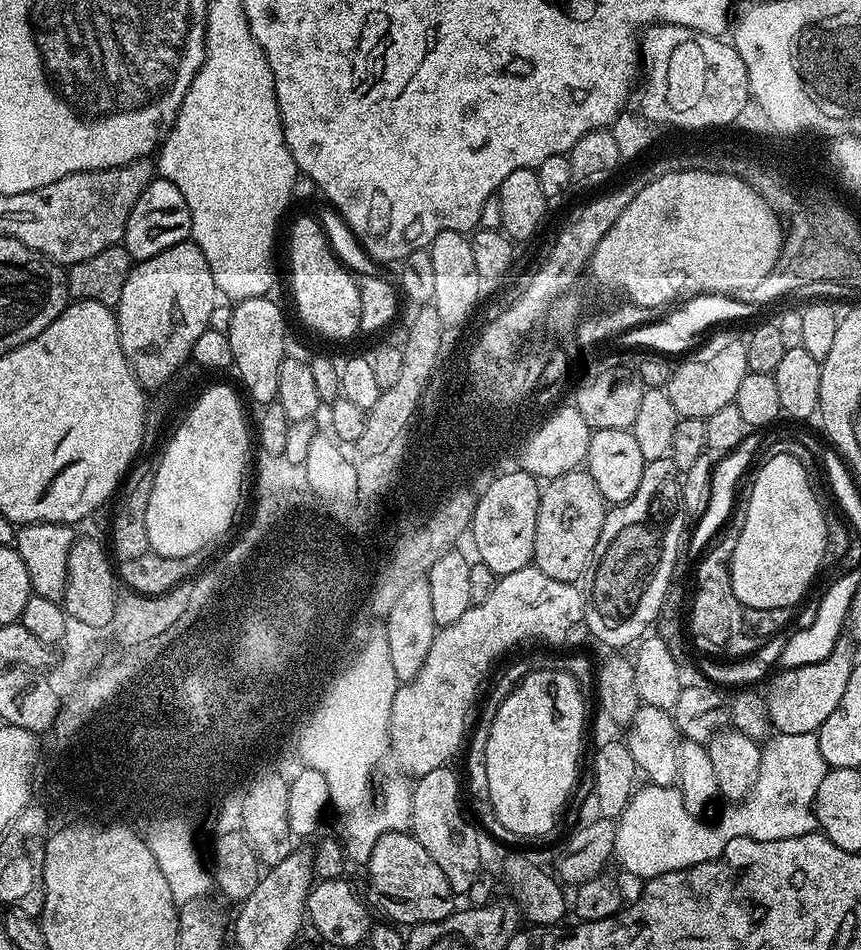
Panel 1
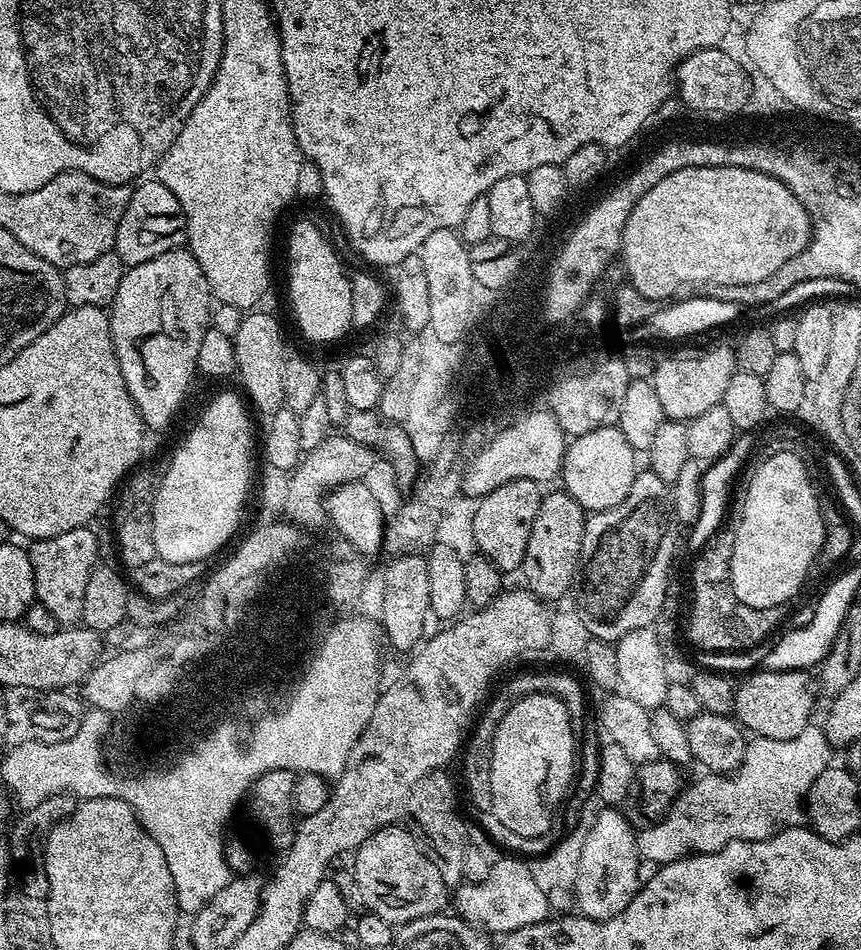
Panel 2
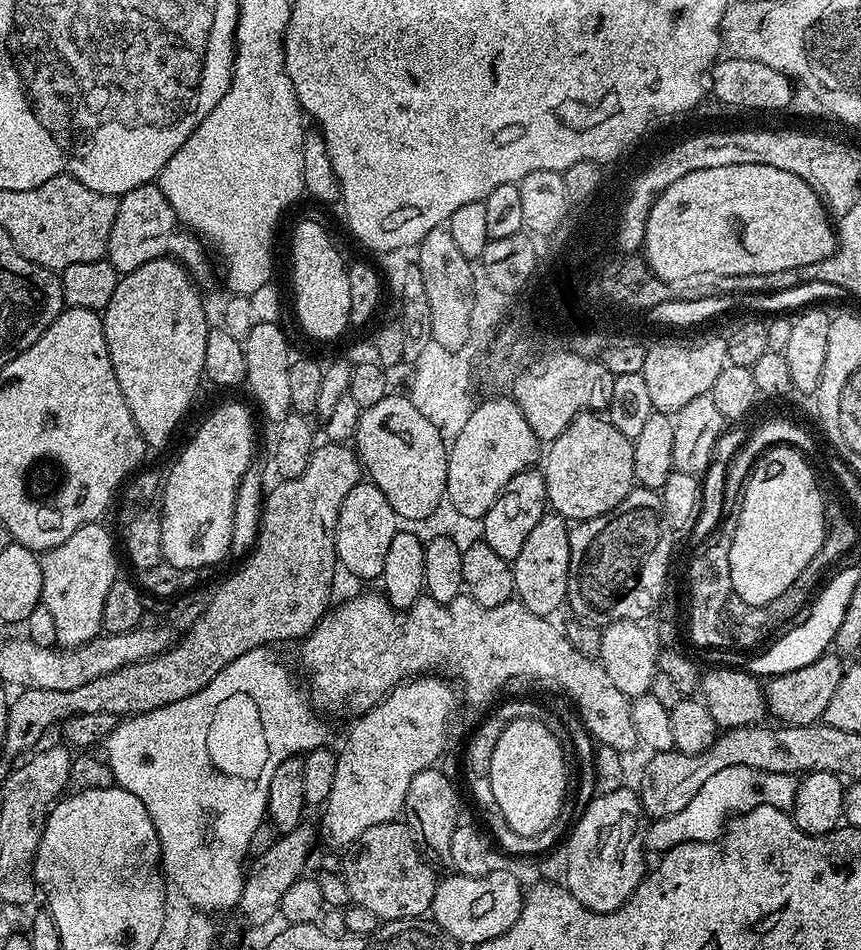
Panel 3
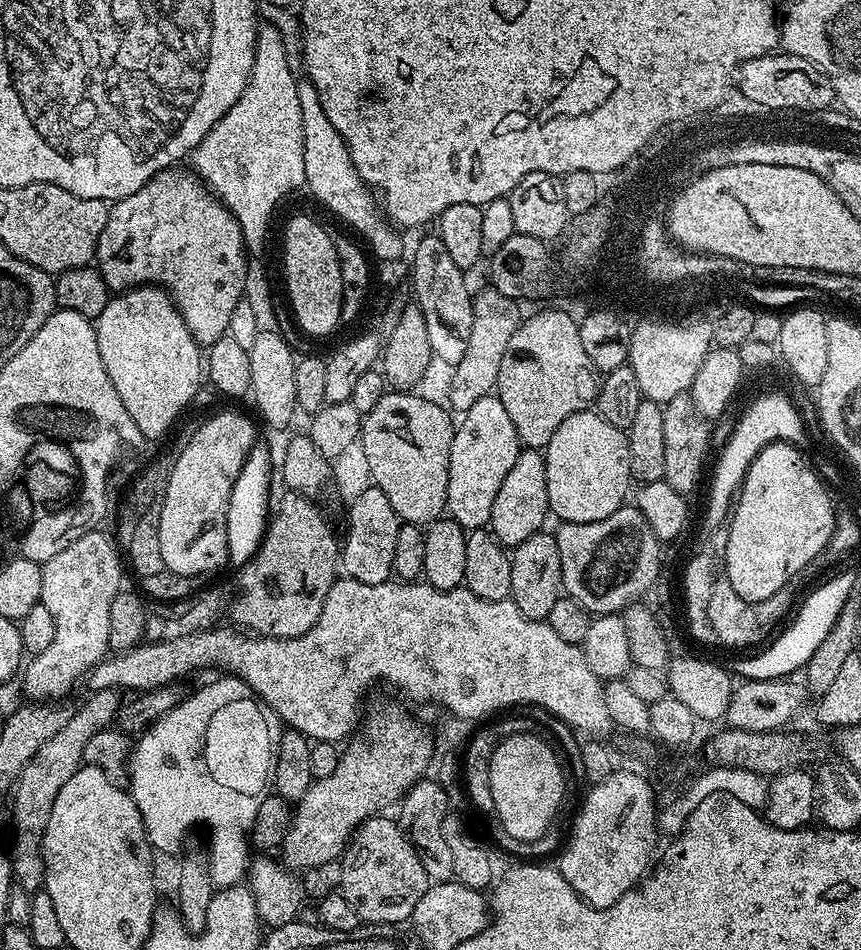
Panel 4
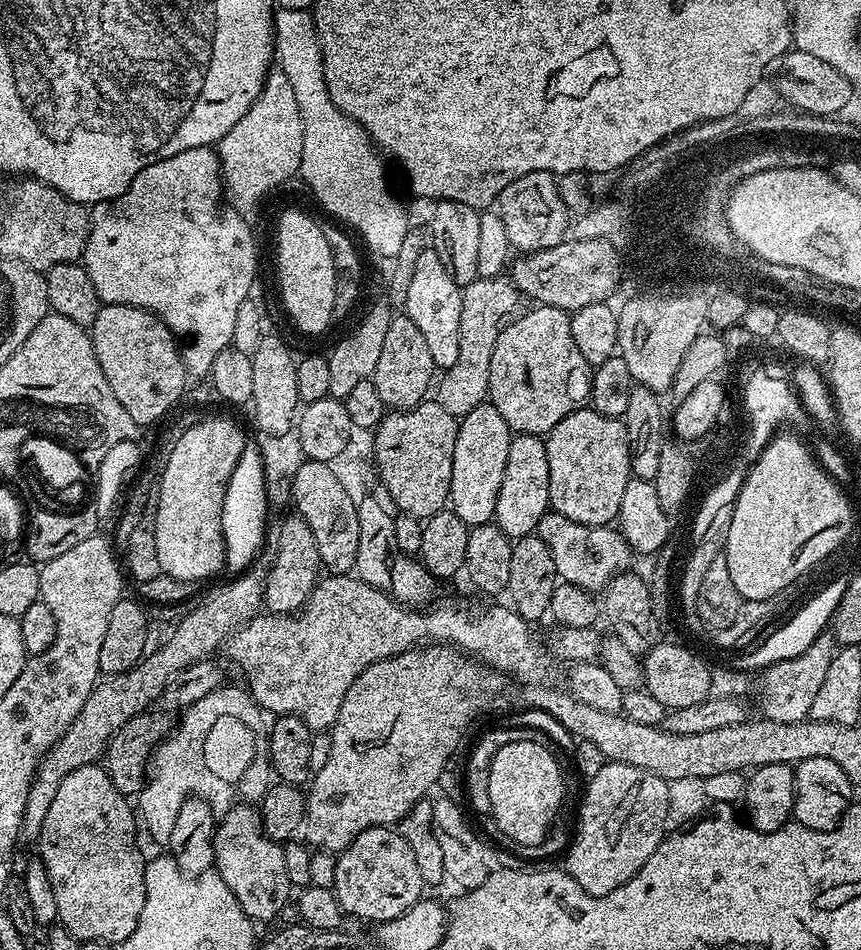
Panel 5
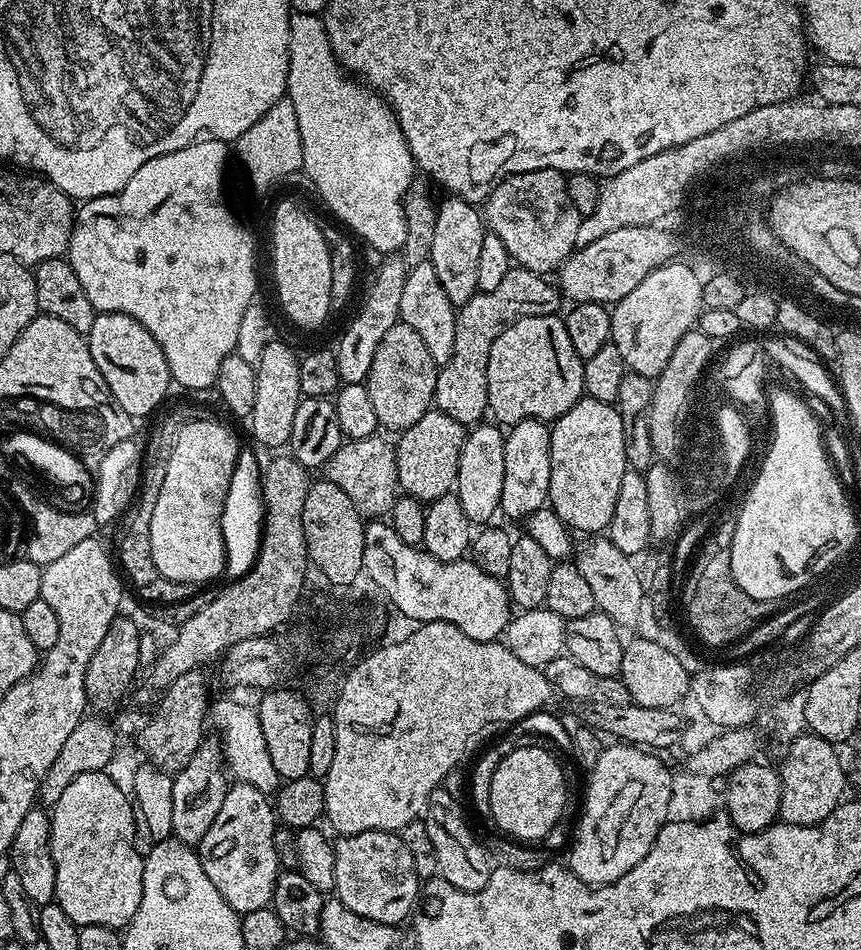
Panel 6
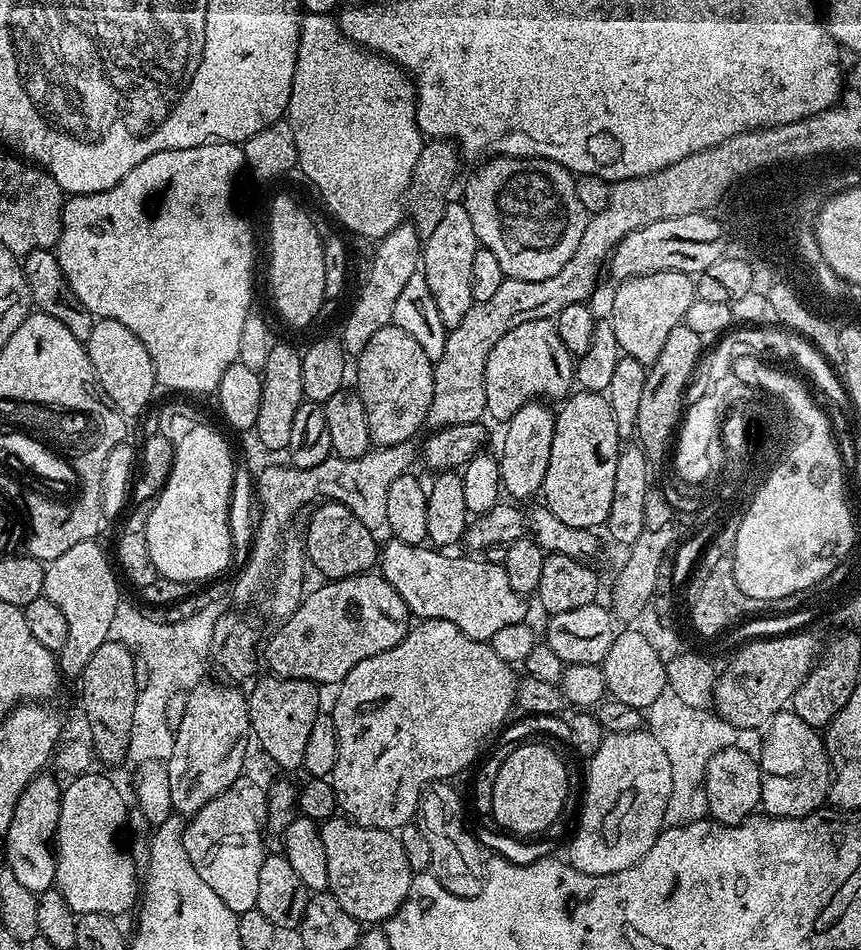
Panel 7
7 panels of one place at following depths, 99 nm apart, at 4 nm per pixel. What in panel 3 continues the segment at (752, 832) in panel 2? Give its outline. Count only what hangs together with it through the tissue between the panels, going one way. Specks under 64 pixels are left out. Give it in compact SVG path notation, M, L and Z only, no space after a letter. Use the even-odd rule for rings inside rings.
M730 766L718 770L718 774L708 779L706 786L702 786L702 790L698 790L698 794L690 798L688 805L678 810L678 814L670 814L670 818L654 820L647 825L644 832L647 851L656 852L655 854L669 852L674 846L703 837L704 827L707 824L716 824L720 819L723 821L729 814L739 814L754 806L765 804L785 810L791 809L796 797L797 783L797 777L787 772L763 772L750 766Z

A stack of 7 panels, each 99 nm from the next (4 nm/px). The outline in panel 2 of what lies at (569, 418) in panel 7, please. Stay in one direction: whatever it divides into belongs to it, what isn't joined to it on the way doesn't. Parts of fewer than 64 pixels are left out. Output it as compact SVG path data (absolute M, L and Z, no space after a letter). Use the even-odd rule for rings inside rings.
M619 427L590 430L590 434L575 437L564 449L563 491L568 492L574 498L574 502L578 502L578 506L584 508L585 513L610 510L614 506L618 506L618 502L622 502L626 498L626 494L630 494L630 486L634 486L638 475L636 459L638 459L636 449L630 446L630 442L626 442L626 434L622 434Z

